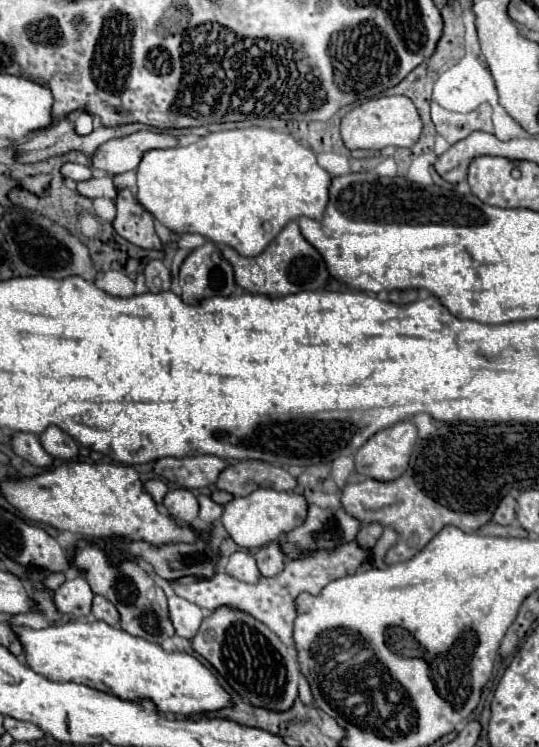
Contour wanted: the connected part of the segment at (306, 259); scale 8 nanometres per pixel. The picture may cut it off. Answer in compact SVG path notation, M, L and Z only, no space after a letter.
M289 222L279 236L255 258L241 256L237 250L225 246L223 256L231 262L235 270L235 282L253 294L267 294L269 298L279 298L287 294L297 294L303 290L321 290L329 274L321 254L301 236L297 222Z

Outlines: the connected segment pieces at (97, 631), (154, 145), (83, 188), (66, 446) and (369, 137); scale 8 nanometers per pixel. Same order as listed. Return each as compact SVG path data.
M69 622L43 630L15 626L27 652L27 664L37 674L55 682L77 682L115 694L129 702L151 698L159 714L193 716L197 712L223 710L233 706L231 696L195 656L185 652L165 652L159 644L131 636L105 622Z
M151 130L135 132L127 138L109 140L99 146L97 154L93 154L93 168L99 168L107 174L123 174L129 170L137 170L141 164L141 156L149 150L165 150L175 148L177 140L169 134L159 134Z
M113 176L91 178L87 182L79 182L77 188L87 198L109 198L109 200L113 200L119 194L119 190L117 190L117 186L113 182Z
M49 426L43 434L39 434L39 440L41 440L41 446L45 448L45 452L51 454L53 458L71 460L77 456L79 444L57 426Z
M383 96L371 98L365 104L347 112L341 120L341 138L349 150L381 150L385 146L411 148L421 134L421 118L407 96Z

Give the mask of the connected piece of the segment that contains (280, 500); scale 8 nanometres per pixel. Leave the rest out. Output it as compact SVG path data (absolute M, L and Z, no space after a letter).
M259 488L245 498L233 498L229 504L225 504L221 522L223 522L225 530L229 532L229 536L239 546L261 548L269 542L277 542L281 536L285 536L287 532L301 526L307 518L307 508L309 508L309 502L303 494Z

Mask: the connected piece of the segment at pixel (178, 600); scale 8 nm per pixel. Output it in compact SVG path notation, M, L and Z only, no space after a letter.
M171 596L169 598L169 616L175 626L177 636L191 640L195 636L197 628L201 626L203 610L181 596Z

